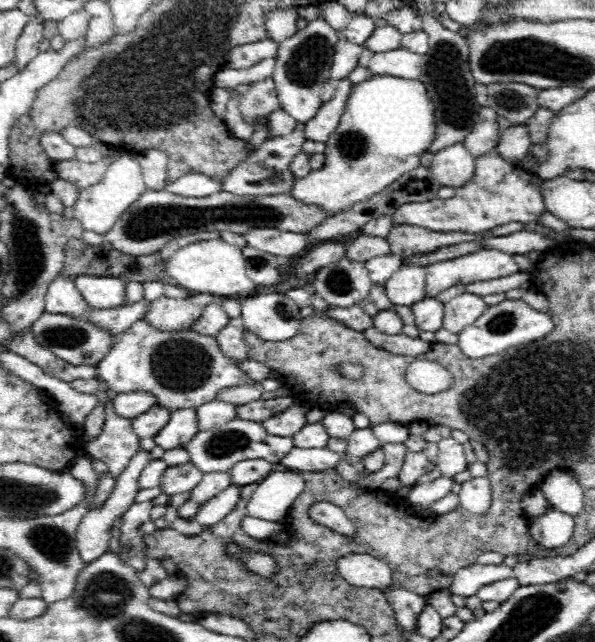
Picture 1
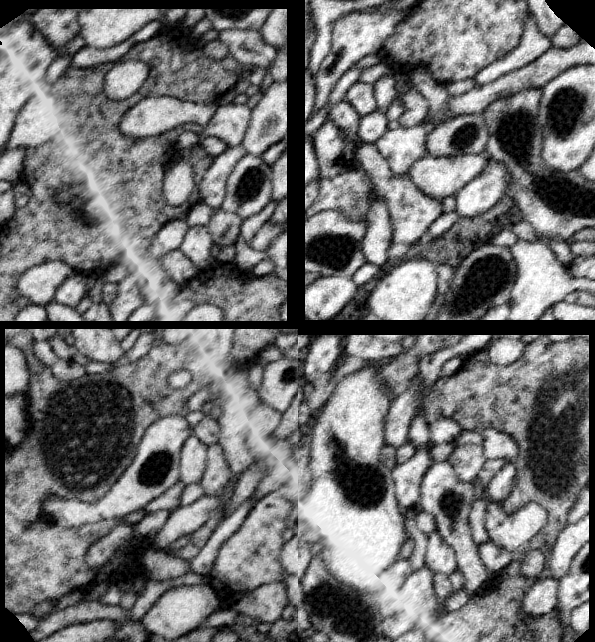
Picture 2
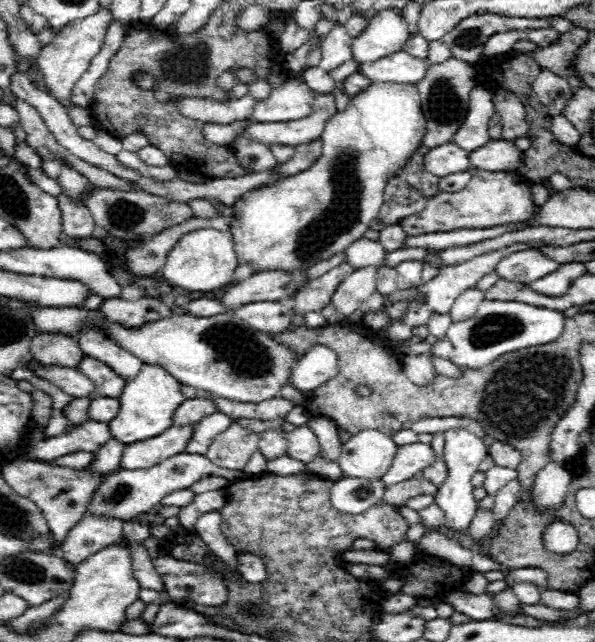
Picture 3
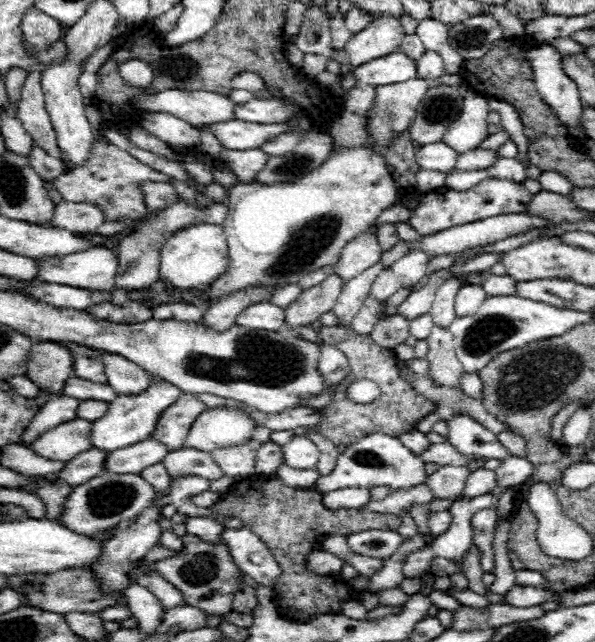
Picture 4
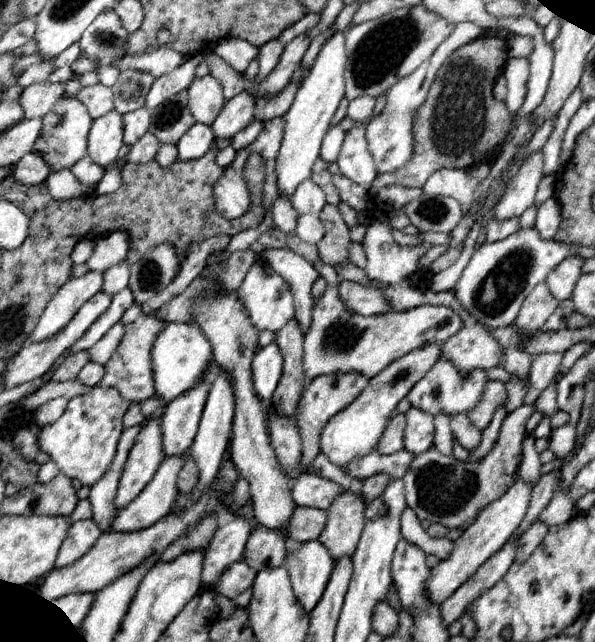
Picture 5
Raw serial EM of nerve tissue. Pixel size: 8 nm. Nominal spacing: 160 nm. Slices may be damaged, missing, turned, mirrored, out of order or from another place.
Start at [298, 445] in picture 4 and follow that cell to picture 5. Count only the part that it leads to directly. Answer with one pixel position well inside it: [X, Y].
[446, 390]

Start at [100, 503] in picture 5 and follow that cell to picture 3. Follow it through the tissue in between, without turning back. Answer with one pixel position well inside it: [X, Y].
[203, 260]

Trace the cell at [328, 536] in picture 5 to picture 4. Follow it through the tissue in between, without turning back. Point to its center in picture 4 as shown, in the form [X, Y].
[172, 427]

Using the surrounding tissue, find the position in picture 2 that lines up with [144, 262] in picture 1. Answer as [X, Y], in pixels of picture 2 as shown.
[452, 253]

